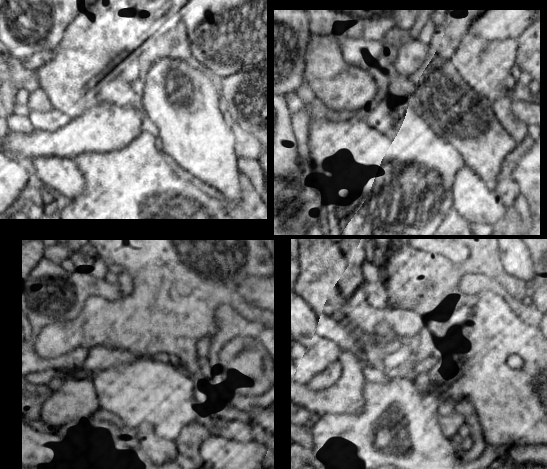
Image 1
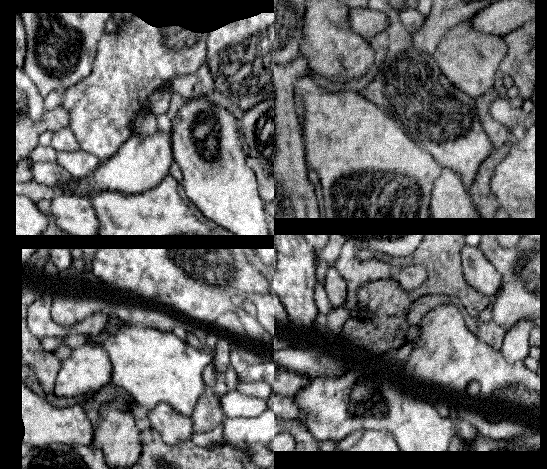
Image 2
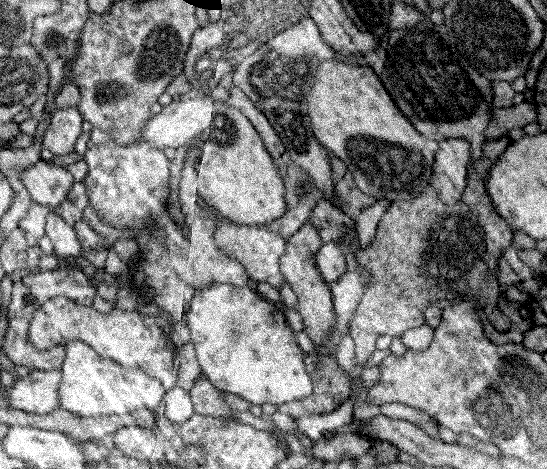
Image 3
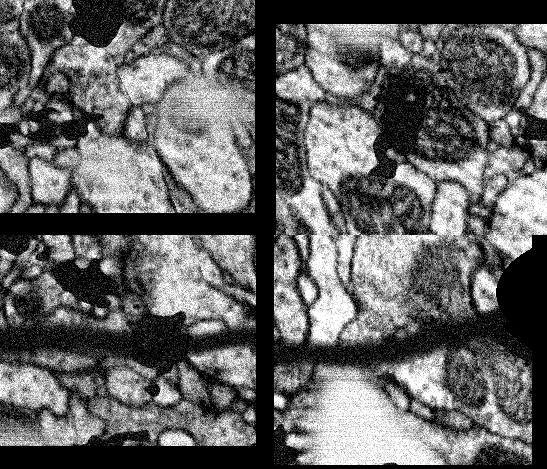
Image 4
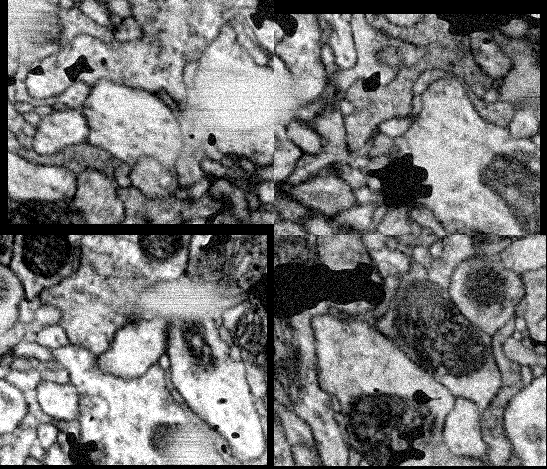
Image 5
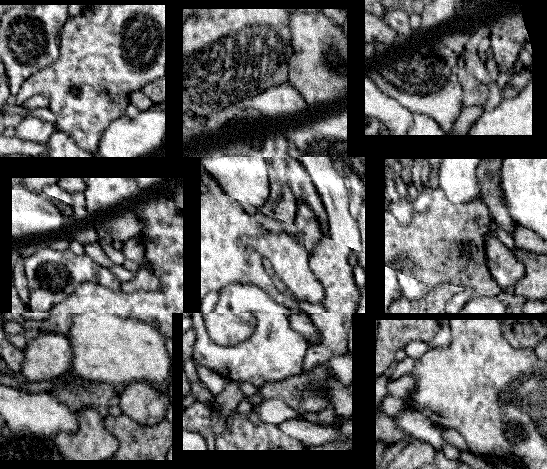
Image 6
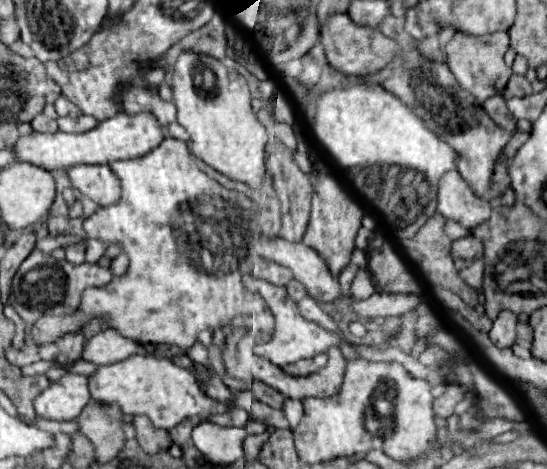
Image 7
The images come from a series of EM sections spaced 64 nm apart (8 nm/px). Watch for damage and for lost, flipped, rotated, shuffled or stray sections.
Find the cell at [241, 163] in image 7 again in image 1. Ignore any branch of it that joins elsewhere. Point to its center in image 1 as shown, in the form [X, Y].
[182, 102]

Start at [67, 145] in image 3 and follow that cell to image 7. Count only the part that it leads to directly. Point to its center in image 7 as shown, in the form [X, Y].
[65, 106]

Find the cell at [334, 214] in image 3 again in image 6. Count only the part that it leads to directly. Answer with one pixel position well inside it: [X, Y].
[300, 183]

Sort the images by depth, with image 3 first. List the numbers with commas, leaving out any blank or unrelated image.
3, 4, 6, 5, 2, 1, 7

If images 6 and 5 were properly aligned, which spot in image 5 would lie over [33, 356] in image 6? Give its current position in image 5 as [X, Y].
[43, 130]

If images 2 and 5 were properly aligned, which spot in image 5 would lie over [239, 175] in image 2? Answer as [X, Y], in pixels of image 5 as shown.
[225, 364]

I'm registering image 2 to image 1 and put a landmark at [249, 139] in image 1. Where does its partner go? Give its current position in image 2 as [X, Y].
[273, 177]

